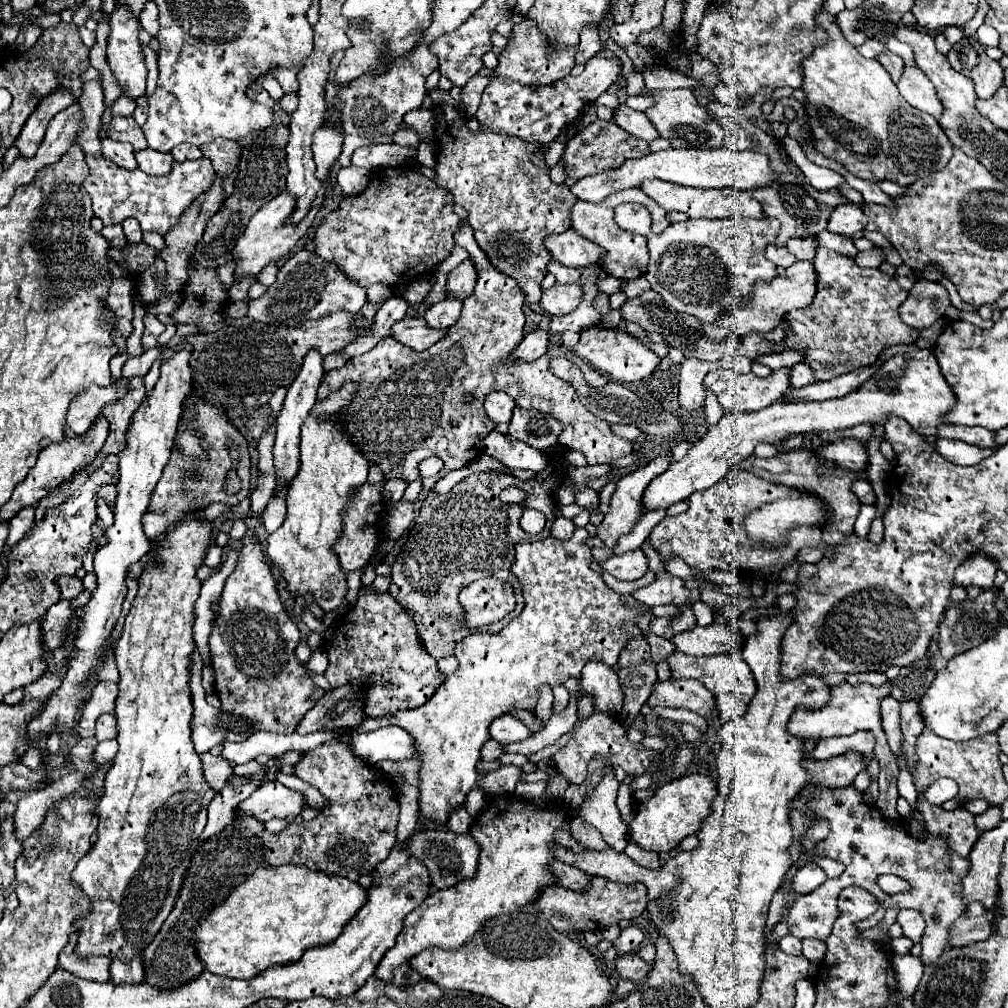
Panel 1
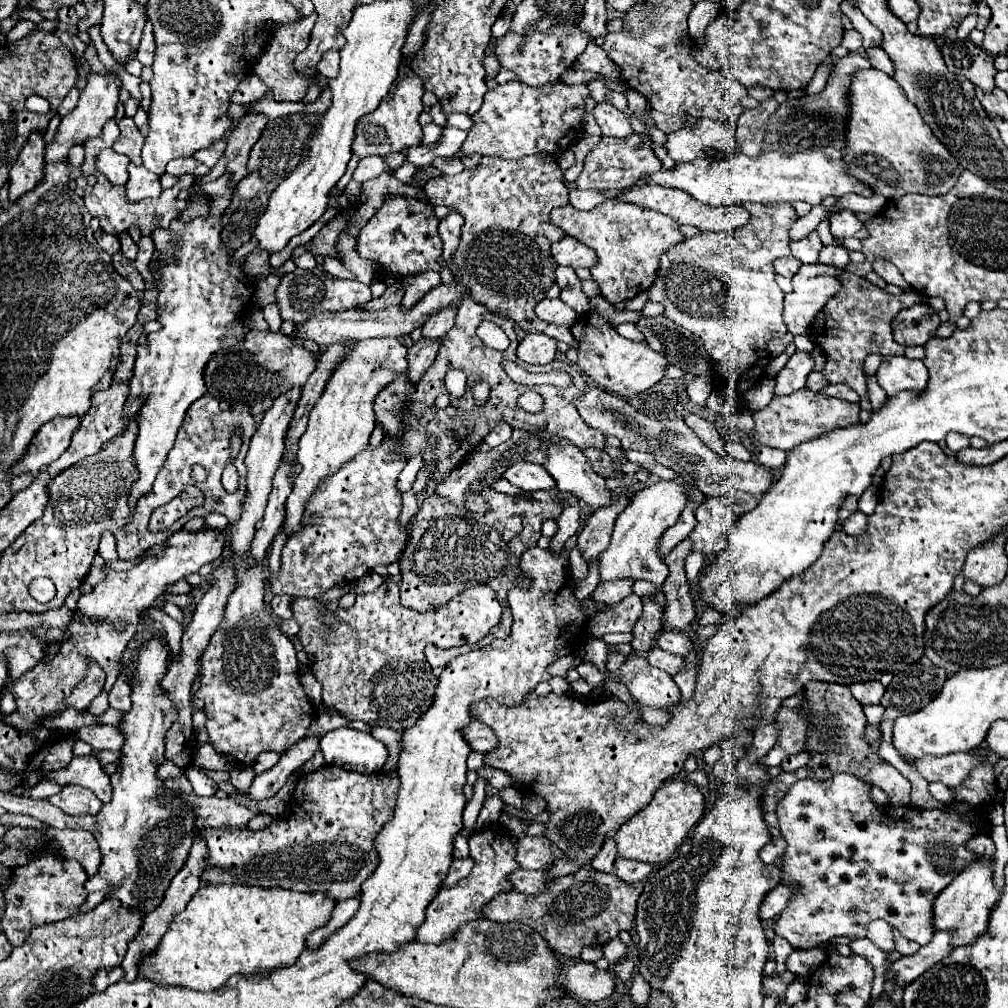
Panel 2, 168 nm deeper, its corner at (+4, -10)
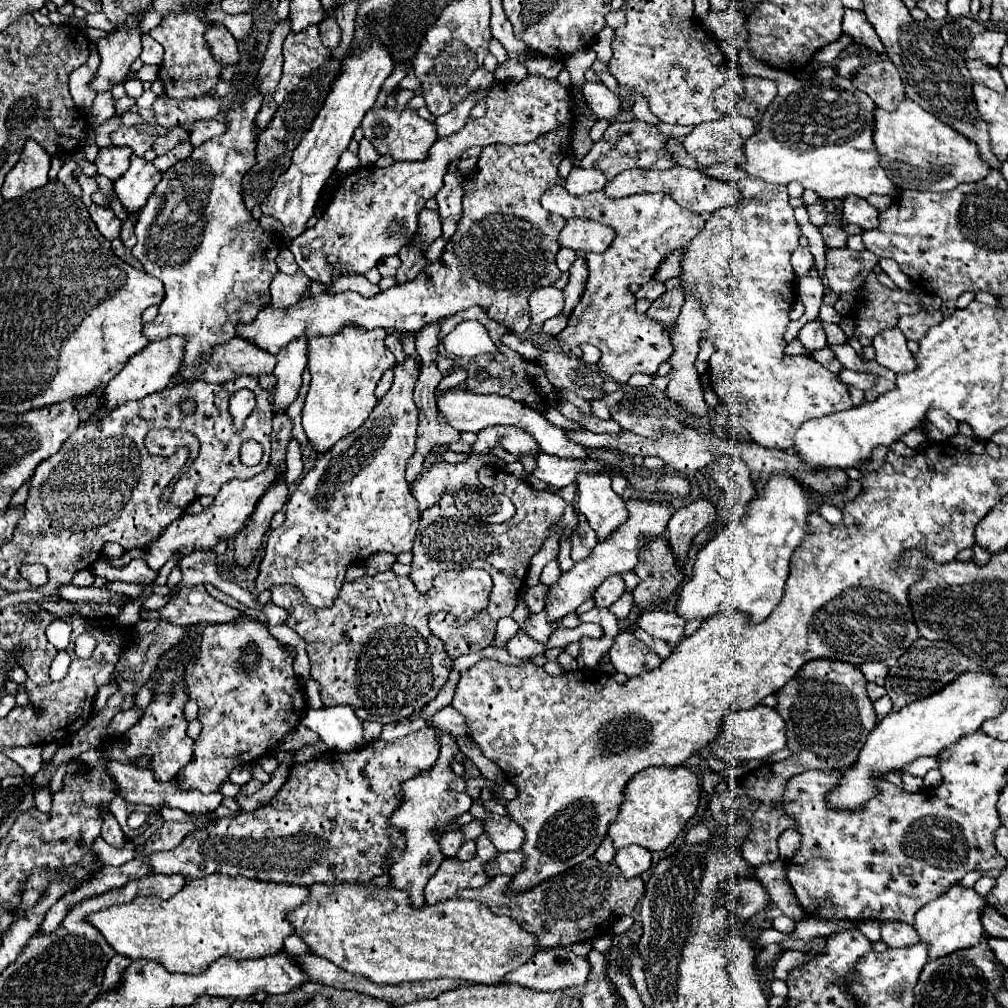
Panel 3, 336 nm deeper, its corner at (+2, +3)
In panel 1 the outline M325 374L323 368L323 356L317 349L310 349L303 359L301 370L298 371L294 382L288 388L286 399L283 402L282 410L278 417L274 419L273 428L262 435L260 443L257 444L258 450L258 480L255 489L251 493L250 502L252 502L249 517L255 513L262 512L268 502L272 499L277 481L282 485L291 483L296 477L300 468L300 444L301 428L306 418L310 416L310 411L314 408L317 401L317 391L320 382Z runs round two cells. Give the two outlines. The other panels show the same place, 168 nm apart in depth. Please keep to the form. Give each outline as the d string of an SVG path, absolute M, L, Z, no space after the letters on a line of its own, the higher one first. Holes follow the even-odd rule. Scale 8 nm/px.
M310 349L309 353L306 353L305 359L303 359L301 370L298 371L294 382L288 388L280 414L274 419L275 442L273 445L273 459L277 479L281 481L282 485L291 483L300 468L302 424L310 416L310 411L316 405L318 387L320 387L324 374L323 356L319 353L319 350Z
M269 429L262 435L260 443L257 444L258 450L258 480L255 489L251 493L252 502L249 517L255 513L262 512L268 502L272 499L275 487L277 487L277 475L273 459L273 445L275 442L275 429Z

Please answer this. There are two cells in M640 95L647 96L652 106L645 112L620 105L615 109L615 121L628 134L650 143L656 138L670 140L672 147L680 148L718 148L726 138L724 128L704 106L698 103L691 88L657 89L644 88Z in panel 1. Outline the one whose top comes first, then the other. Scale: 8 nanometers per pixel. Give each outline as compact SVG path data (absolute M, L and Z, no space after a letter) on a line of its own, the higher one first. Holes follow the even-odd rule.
M644 88L640 95L647 96L652 106L645 110L646 116L662 138L670 140L672 147L680 148L718 148L726 138L724 128L704 106L698 103L691 88L657 89Z
M620 105L617 107L617 109L615 109L614 119L616 124L626 130L628 134L636 138L641 138L641 140L645 140L647 143L661 137L645 112L632 109L628 107L628 105Z

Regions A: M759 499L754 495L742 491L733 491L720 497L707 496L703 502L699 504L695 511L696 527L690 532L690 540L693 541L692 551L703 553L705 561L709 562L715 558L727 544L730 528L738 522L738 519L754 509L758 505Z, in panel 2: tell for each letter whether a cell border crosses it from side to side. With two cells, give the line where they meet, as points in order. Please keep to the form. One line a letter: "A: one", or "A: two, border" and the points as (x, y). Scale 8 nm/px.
A: one

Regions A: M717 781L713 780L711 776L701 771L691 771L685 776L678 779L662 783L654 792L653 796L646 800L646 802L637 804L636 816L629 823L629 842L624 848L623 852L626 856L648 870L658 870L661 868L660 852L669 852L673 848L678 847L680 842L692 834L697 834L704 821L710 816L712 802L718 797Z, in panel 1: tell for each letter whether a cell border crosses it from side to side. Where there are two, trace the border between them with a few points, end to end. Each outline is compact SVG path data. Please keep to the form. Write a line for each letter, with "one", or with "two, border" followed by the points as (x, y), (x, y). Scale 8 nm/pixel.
A: two, border (630, 840), (635, 841), (644, 849), (657, 853)

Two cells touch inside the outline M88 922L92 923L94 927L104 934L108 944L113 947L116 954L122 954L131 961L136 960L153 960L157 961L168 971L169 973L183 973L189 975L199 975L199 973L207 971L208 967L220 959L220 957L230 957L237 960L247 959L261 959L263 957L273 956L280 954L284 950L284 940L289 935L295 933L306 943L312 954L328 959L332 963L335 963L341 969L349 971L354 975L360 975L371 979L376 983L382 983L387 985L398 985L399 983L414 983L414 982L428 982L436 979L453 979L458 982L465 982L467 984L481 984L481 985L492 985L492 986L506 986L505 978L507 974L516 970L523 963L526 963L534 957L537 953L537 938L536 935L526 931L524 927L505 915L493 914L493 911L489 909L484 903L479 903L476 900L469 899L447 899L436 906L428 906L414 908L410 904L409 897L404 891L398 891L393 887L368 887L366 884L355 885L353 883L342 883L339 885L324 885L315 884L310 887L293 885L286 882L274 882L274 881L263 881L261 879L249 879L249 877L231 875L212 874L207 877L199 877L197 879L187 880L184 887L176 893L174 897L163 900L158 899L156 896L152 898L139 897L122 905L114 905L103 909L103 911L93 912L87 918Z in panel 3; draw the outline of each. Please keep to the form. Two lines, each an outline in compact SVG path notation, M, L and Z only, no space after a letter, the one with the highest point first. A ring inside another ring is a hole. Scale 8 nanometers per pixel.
M220 873L187 880L179 893L170 899L139 897L130 903L93 912L87 920L104 934L116 954L122 954L131 961L157 961L169 973L199 975L220 957L247 960L280 954L284 950L286 937L295 933L288 913L306 903L309 895L310 888L305 886Z
M315 884L310 887L306 903L288 913L295 934L306 943L312 954L328 959L341 969L376 983L428 982L453 979L467 984L506 986L507 974L526 963L537 953L536 935L505 915L493 914L484 903L469 899L447 899L436 906L414 908L404 891L393 887L368 887L366 884Z

